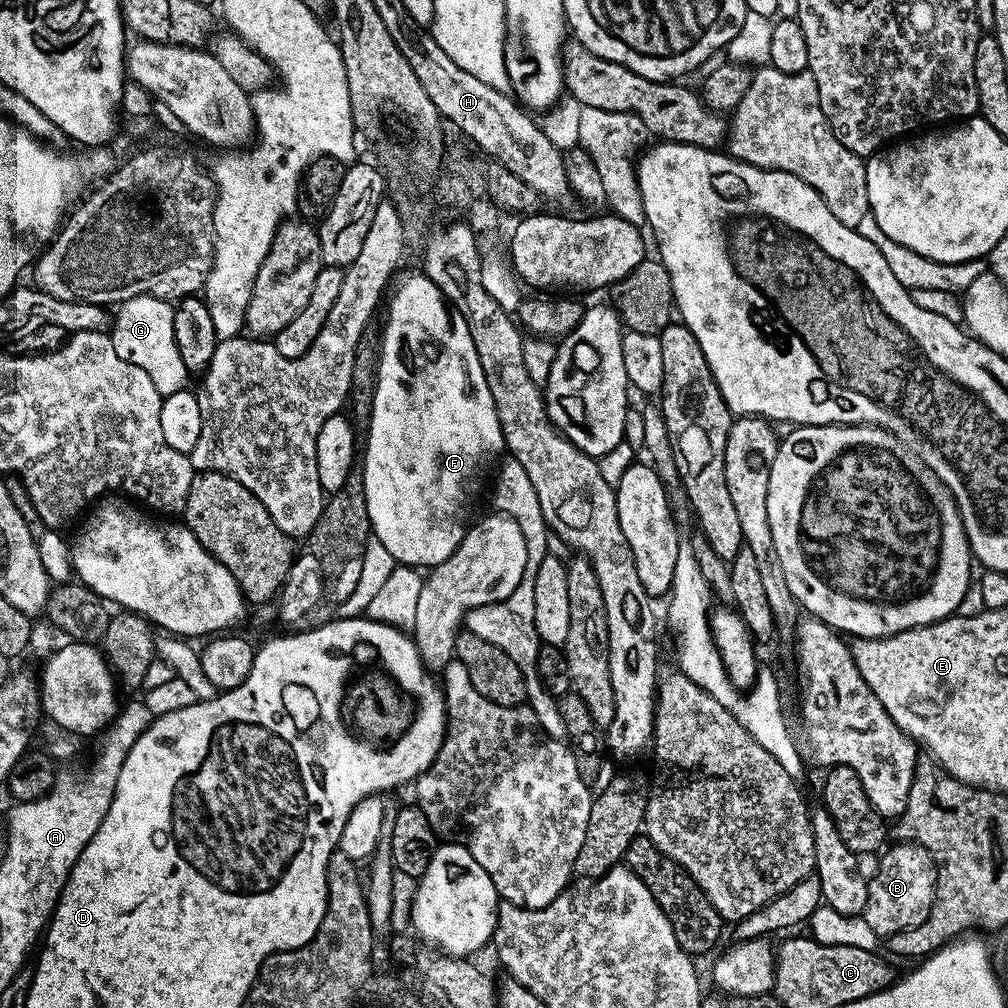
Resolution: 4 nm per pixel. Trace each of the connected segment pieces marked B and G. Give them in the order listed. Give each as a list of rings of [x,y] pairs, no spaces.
[[[896,842],[891,846],[893,847],[892,849],[889,847],[879,857],[881,860],[880,865],[876,868],[876,873],[871,873],[868,881],[868,897],[866,898],[863,915],[864,920],[870,926],[870,930],[874,930],[877,937],[880,938],[893,936],[902,930],[913,928],[922,922],[926,922],[936,897],[936,863],[930,853],[922,845],[915,842]]]
[[[135,295],[134,298],[124,300],[115,312],[117,314],[114,314],[110,335],[118,358],[145,370],[162,398],[183,391],[190,374],[182,363],[182,356],[174,339],[173,303],[154,298],[153,295]]]

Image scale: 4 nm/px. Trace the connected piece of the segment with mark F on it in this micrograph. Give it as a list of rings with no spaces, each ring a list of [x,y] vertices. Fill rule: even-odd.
[[[426,275],[408,276],[400,285],[398,284],[391,289],[386,300],[388,313],[384,316],[384,328],[382,327],[380,332],[380,365],[378,366],[376,393],[373,398],[372,419],[366,431],[368,449],[364,453],[362,452],[366,510],[369,511],[371,535],[380,540],[382,546],[386,546],[386,550],[390,550],[392,557],[401,565],[411,566],[417,570],[428,570],[446,562],[446,558],[450,558],[450,554],[454,554],[454,550],[458,550],[458,542],[462,542],[466,525],[469,523],[468,507],[472,504],[472,496],[479,494],[480,487],[484,484],[484,472],[490,471],[489,473],[491,473],[494,465],[501,459],[502,453],[505,451],[504,435],[500,429],[498,410],[494,406],[490,386],[486,386],[486,374],[482,374],[482,362],[478,362],[478,350],[474,350],[474,342],[470,338],[470,330],[466,326],[462,314],[453,309],[438,290],[436,283]]]

